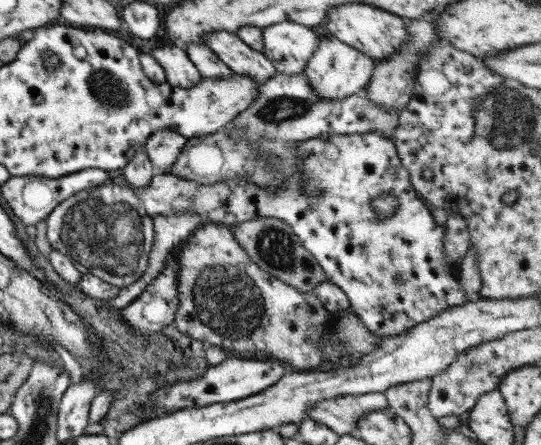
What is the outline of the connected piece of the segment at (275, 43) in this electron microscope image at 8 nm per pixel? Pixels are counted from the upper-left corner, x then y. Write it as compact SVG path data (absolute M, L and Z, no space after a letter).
M281 21L261 29L261 55L278 74L300 74L320 38L303 25Z

